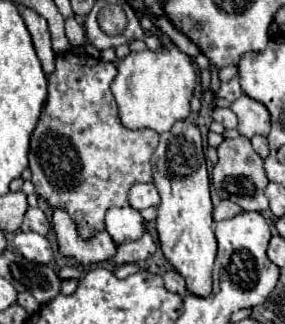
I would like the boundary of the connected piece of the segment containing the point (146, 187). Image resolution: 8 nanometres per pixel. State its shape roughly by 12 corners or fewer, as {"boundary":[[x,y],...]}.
{"boundary":[[135,184],[129,190],[129,204],[145,210],[159,204],[153,184]]}

